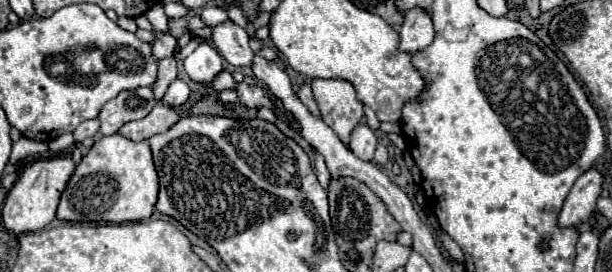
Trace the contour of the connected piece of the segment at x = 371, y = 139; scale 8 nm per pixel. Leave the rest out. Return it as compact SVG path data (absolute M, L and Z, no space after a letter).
M357 124L351 132L351 140L349 140L349 148L355 156L359 156L361 160L373 160L373 152L377 146L377 138L373 134L373 130L367 124Z

